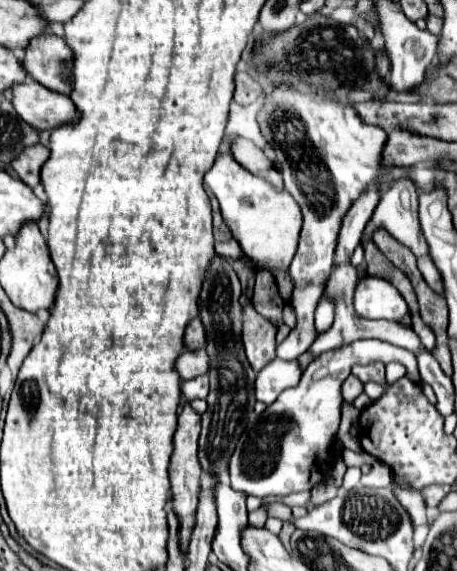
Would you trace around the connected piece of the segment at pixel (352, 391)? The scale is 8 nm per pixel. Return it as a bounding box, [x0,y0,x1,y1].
[342,376,362,402]

